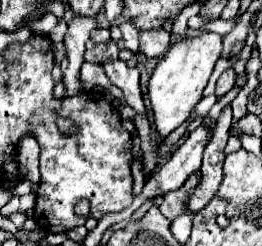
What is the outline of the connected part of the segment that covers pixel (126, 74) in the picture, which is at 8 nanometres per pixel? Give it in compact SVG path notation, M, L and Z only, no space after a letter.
M118 60L118 62L106 62L104 72L110 78L110 82L124 92L126 104L132 106L140 116L148 116L142 100L142 90L140 90L140 70L128 68L126 62Z

